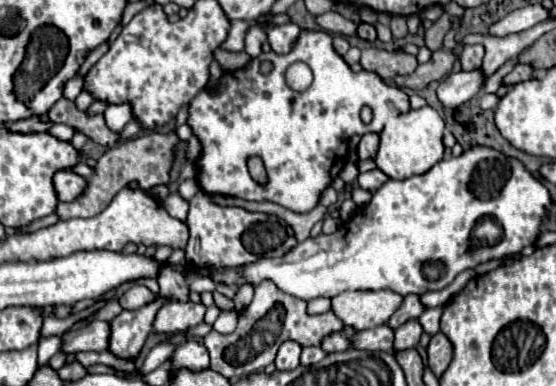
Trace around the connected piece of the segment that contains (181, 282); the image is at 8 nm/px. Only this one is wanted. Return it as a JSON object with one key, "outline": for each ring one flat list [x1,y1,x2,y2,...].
{"outline":[[178,248,174,250,174,254,168,258,168,266,162,268,160,276,158,276,158,284,160,284,160,296,166,300,178,300,178,302,186,302,190,288,186,278,182,276,182,272,176,270,176,266,184,260,184,250]]}

